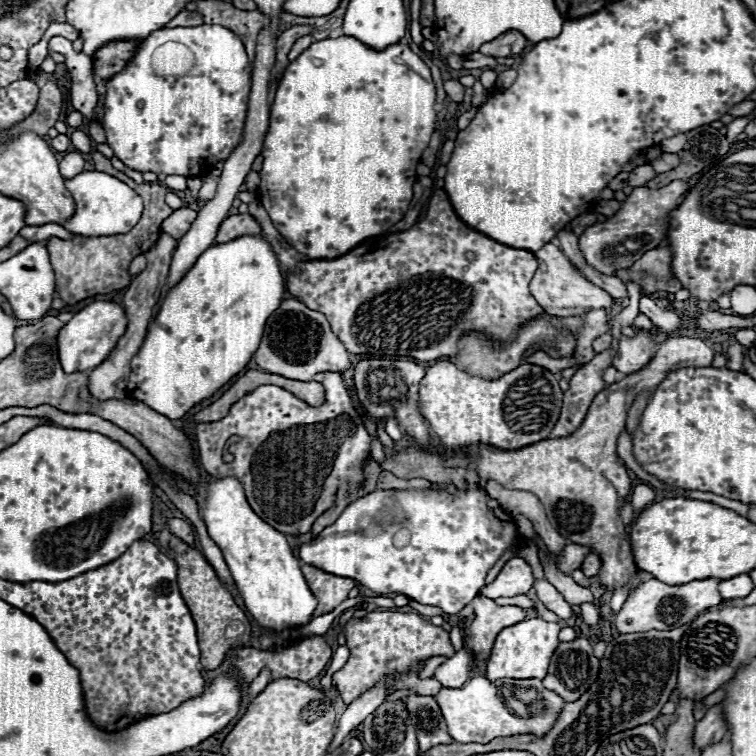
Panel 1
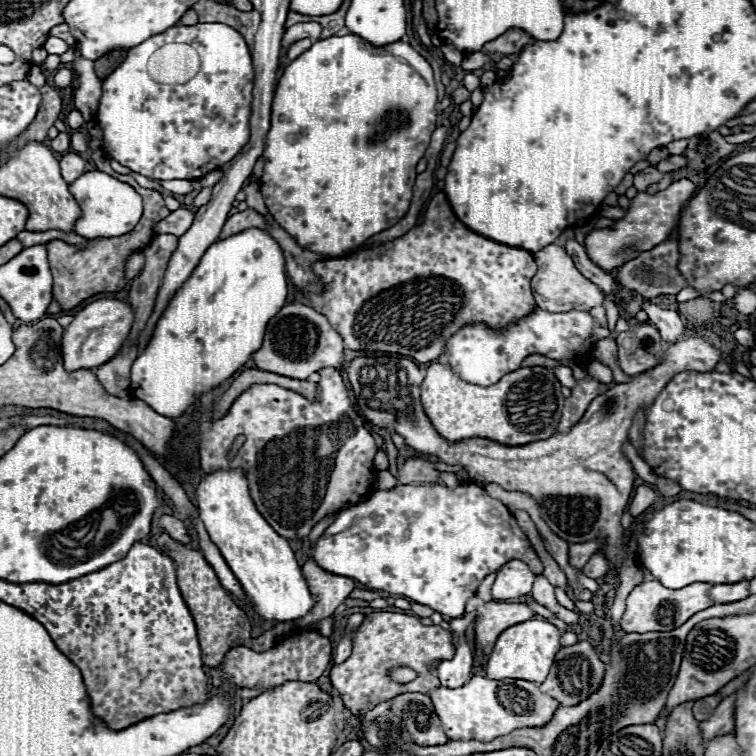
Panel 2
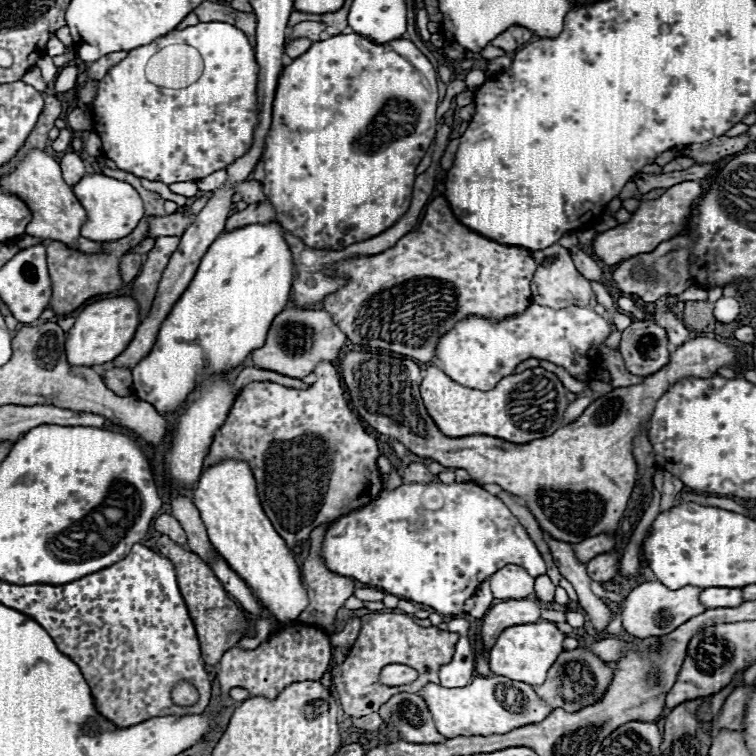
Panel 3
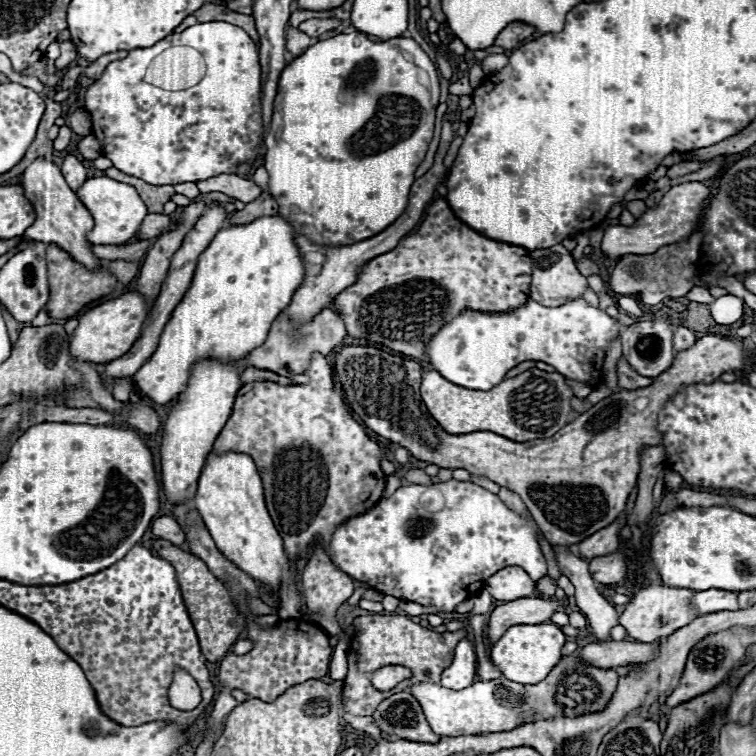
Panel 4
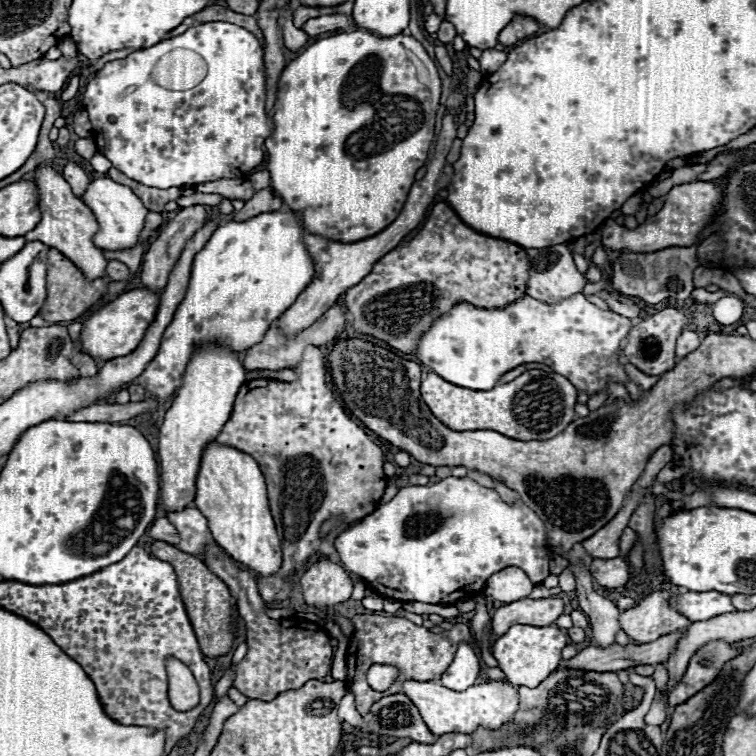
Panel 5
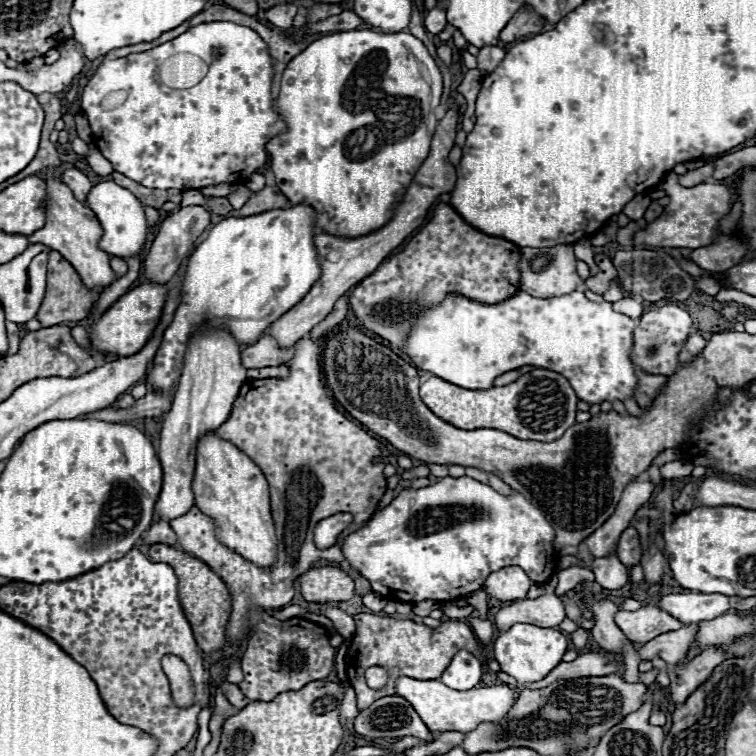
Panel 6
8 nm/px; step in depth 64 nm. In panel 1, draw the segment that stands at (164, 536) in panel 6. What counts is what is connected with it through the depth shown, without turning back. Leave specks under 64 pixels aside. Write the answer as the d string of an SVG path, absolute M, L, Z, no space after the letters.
M170 518L168 522L168 528L172 534L176 534L178 538L182 538L186 544L194 544L194 530L192 530L192 524L186 522L186 520L180 520L180 518Z

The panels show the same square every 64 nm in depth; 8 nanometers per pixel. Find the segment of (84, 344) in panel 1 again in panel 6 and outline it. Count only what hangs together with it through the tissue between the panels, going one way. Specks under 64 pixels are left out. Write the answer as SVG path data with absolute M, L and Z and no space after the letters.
M142 284L122 298L118 298L94 324L90 332L90 344L96 352L106 356L132 356L136 354L152 336L166 302L168 288L160 284Z

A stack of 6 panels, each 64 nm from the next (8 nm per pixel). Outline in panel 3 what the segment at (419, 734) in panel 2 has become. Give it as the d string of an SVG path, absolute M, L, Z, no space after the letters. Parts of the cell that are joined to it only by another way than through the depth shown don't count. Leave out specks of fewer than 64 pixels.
M402 692L392 696L382 704L380 716L386 724L396 726L404 740L412 740L414 744L440 744L440 740L446 740L436 730L432 714L418 694Z

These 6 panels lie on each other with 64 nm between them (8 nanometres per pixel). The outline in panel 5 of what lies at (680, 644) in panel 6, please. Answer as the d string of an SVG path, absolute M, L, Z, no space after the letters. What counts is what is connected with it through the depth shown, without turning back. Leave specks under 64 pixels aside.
M682 630L660 636L648 644L610 644L610 646L588 646L570 660L562 660L560 668L578 668L594 672L616 672L638 664L660 664L674 650Z

